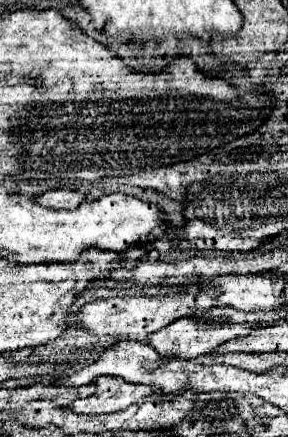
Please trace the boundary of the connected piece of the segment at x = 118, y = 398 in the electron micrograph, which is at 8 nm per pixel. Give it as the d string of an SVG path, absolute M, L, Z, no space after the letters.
M100 377L96 379L96 393L92 397L76 399L66 409L76 411L76 413L86 413L86 415L114 413L158 393L160 389L150 387L150 385L132 385L120 377Z

